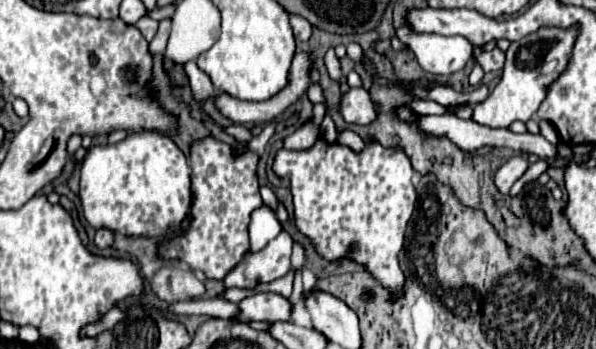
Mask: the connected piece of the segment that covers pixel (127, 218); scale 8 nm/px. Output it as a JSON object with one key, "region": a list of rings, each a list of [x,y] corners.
{"region":[[[136,132],[114,146],[94,146],[82,162],[80,202],[84,218],[94,228],[110,228],[130,238],[160,238],[180,226],[188,216],[192,202],[188,160],[168,136],[162,136],[158,132]]]}

